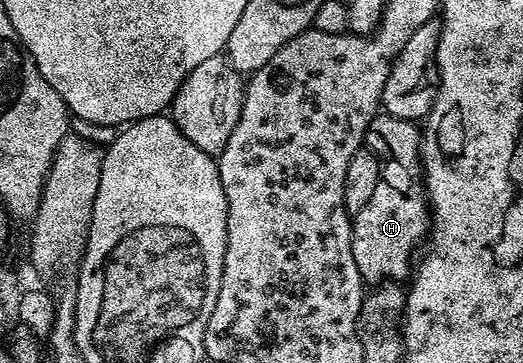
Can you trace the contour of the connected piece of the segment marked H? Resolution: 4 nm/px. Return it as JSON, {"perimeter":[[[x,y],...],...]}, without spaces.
{"perimeter":[[[380,113],[369,125],[365,146],[379,159],[379,180],[373,197],[369,197],[369,205],[353,216],[353,261],[357,261],[364,284],[403,281],[412,274],[415,246],[428,238],[431,229],[431,213],[423,186],[421,131],[412,120]]]}

